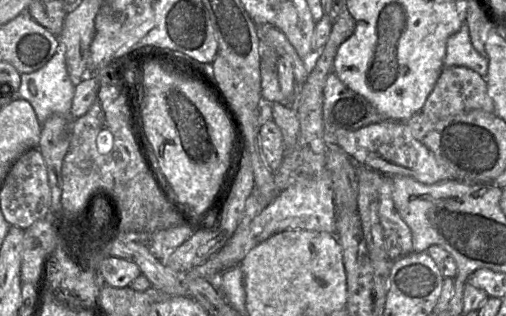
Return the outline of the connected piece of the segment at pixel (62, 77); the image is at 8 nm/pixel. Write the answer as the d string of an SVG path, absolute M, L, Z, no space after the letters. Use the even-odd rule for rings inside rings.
M60 43L57 52L45 66L35 72L21 74L20 79L18 97L30 103L41 125L53 114L70 114L76 86L69 78Z

